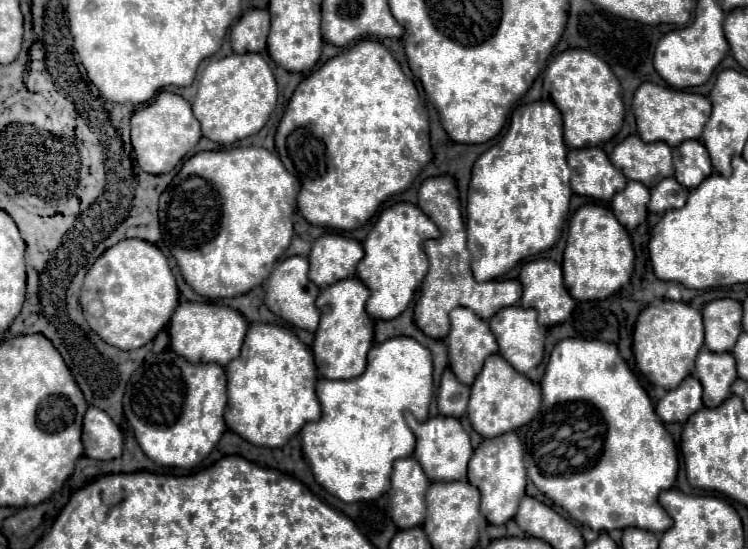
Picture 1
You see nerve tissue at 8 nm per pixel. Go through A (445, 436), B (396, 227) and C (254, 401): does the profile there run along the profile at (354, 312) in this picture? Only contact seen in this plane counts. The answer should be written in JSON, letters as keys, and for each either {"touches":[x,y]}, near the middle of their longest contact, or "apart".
{"A":"apart","B":{"touches":[366,299]},"C":{"touches":[314,361]}}

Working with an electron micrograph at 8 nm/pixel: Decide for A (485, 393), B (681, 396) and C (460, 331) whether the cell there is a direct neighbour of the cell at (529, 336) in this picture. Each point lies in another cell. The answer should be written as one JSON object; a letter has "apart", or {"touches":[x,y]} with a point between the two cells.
{"A":{"touches":[511,364]},"B":"apart","C":{"touches":[494,335]}}

